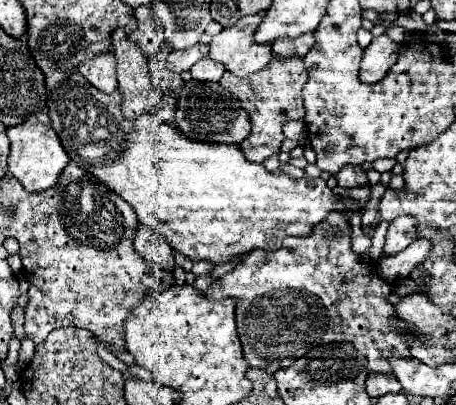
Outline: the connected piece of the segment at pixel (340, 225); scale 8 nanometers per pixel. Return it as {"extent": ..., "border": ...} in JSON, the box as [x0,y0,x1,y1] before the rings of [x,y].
{"extent":[203,212,415,374],"border":[[[331,212],[325,222],[315,226],[309,236],[295,238],[287,236],[285,244],[273,252],[253,252],[249,260],[237,264],[231,272],[217,278],[203,296],[217,300],[229,296],[237,300],[235,322],[239,340],[243,346],[243,358],[251,368],[259,368],[267,374],[275,374],[279,368],[293,364],[309,348],[317,348],[327,342],[351,342],[365,358],[369,372],[389,372],[389,352],[401,352],[409,356],[409,340],[415,340],[413,334],[401,334],[401,320],[393,316],[393,304],[385,300],[391,294],[391,284],[379,276],[377,264],[361,264],[359,254],[351,250],[351,226],[345,214]]]}

